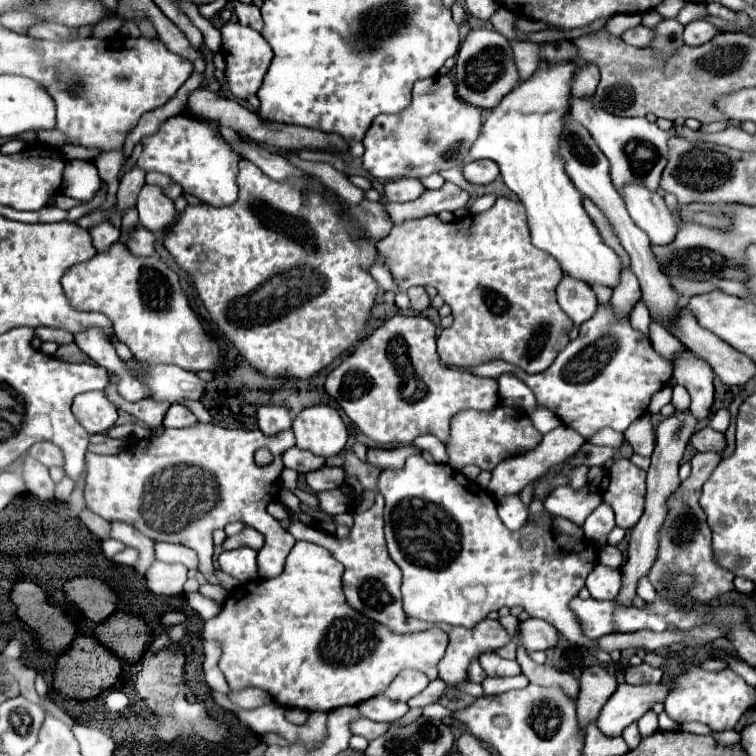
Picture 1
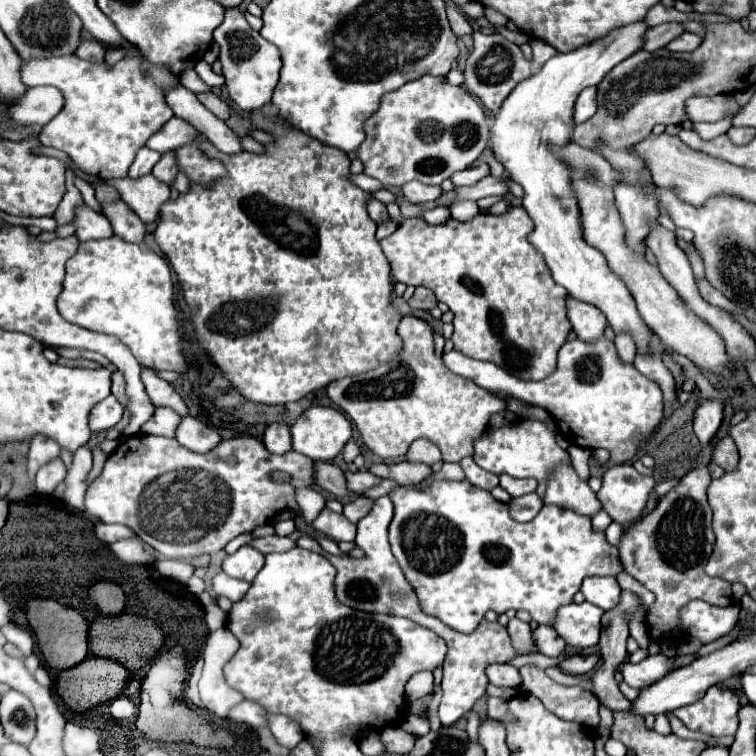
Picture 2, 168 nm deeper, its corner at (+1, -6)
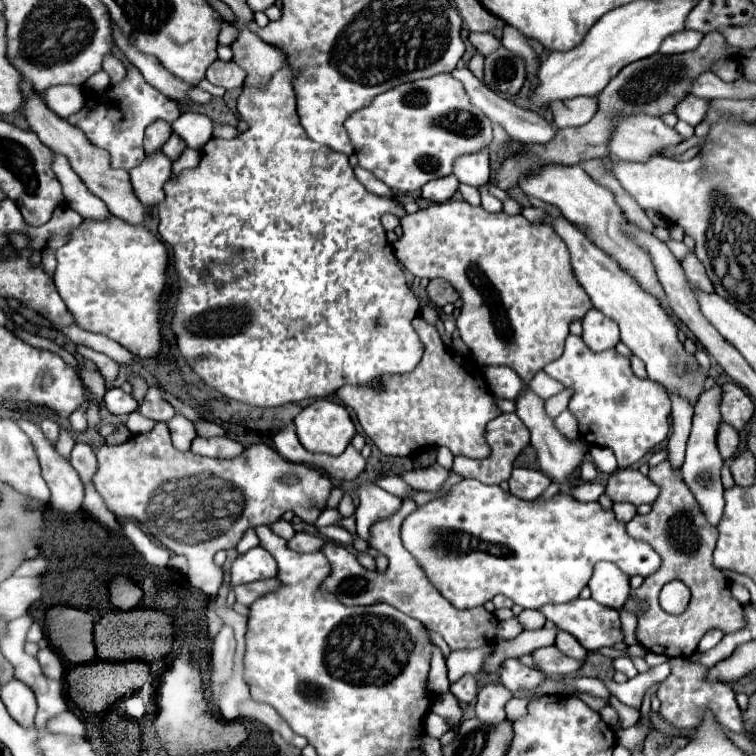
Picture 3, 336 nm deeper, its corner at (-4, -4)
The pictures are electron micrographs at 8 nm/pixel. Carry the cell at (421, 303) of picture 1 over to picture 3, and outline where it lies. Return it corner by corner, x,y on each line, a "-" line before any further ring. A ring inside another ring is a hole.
435,278
429,282
427,296
429,296
431,304
437,308
441,308
445,304
453,304
459,300
459,294
449,284
445,284
445,280
441,280
441,278

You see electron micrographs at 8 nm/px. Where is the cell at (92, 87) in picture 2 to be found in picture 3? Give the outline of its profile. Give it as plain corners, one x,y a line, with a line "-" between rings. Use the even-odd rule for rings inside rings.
129,68
121,82
111,84
109,88
101,92
91,92
91,94
95,96
95,100
85,100
85,106
77,114
69,116
67,122
83,130
87,140
93,146
109,152
111,168
131,170
139,166
145,158
145,152
143,152
145,128
157,120
171,124
181,116
181,112
177,112
177,102
165,98
161,92
149,86
137,68

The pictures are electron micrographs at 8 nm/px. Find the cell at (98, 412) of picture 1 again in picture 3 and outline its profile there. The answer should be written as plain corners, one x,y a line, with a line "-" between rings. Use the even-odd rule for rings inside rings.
109,388
103,396
103,402
111,414
131,414
137,408
133,396
125,394
121,388

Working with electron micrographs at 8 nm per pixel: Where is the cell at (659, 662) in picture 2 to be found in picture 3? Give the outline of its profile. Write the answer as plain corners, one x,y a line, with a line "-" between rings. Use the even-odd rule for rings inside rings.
615,658
613,666
615,666
615,670
623,672
627,678
635,678
637,676
637,668
635,668
631,658

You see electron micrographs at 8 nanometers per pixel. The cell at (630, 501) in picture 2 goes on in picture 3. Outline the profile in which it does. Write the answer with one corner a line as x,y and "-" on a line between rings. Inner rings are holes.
625,468
609,476
605,494
611,498
611,502
629,502
633,506
641,506
655,502
659,496
659,488
651,478
643,476
639,470

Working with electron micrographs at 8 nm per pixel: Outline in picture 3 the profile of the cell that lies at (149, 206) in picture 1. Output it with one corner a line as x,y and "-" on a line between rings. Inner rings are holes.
157,152
155,156
147,156
141,166
129,172
129,176
133,192
143,206
155,206
165,198
163,186
171,178
171,160
167,160
163,152

